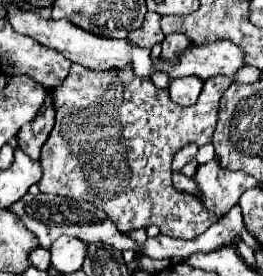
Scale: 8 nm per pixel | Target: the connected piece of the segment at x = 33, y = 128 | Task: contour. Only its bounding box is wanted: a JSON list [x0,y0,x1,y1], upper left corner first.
[17,98,55,160]

